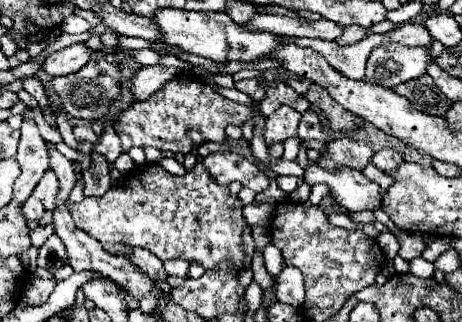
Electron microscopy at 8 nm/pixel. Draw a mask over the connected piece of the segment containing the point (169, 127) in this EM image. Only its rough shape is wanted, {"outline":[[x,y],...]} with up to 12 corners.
{"outline":[[180,73],[114,125],[122,149],[190,153],[254,127],[234,103]]}

